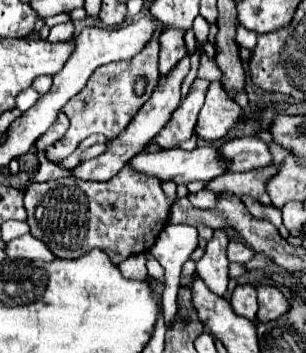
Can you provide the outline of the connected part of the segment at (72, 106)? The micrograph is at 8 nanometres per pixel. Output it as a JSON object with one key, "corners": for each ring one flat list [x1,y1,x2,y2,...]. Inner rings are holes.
{"corners":[[153,38,143,48,143,52,139,52,133,60,121,60,121,62,113,62,113,64,105,64,105,66,97,68,93,72,93,76,89,78,87,86,63,106,63,112,67,114,70,126,65,136,45,151,47,160,49,162,55,162,55,164,61,162,69,154,73,154,77,150,77,146,85,138,89,138,91,134,103,134,108,140,121,134,123,128,135,116,135,112,149,100,149,96,153,94,153,90,155,90,155,86,159,82,157,54,159,54,159,38],[139,76,145,76,147,78,147,92,143,96,137,96,133,92,133,84,135,84,135,80]]}

